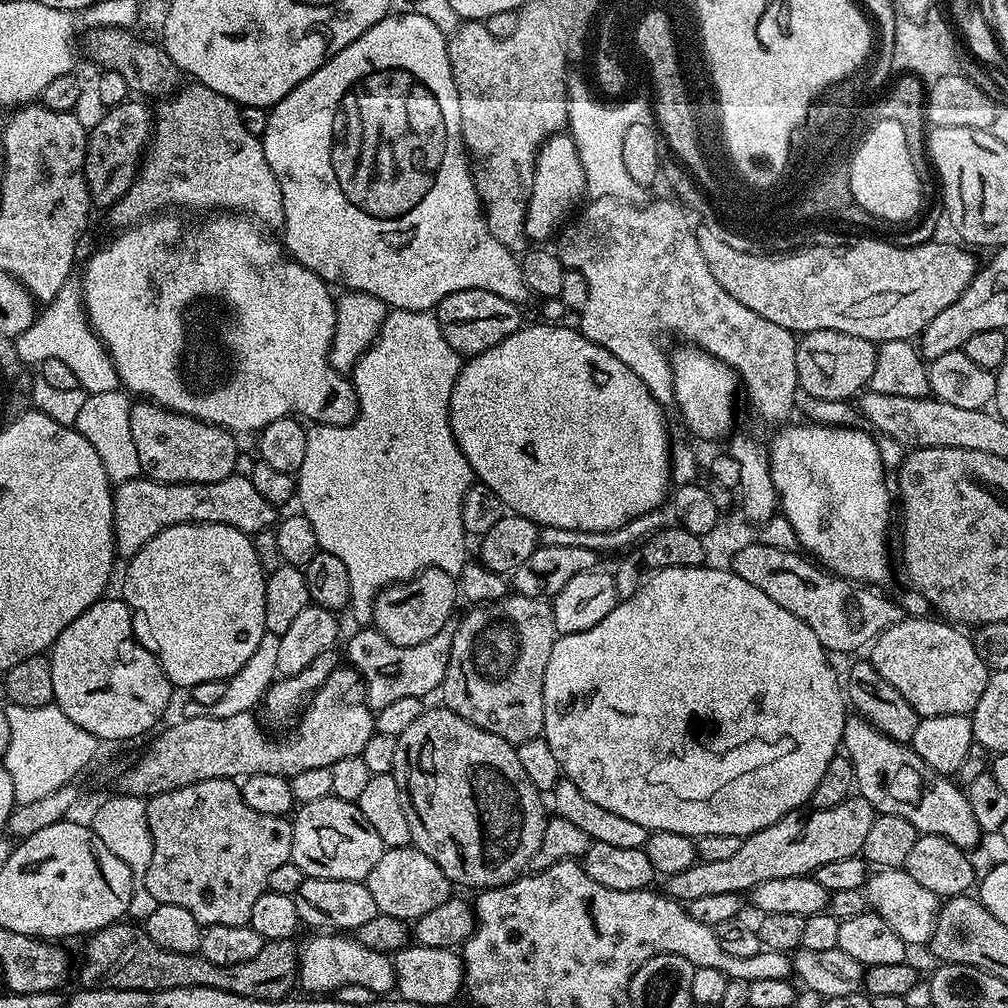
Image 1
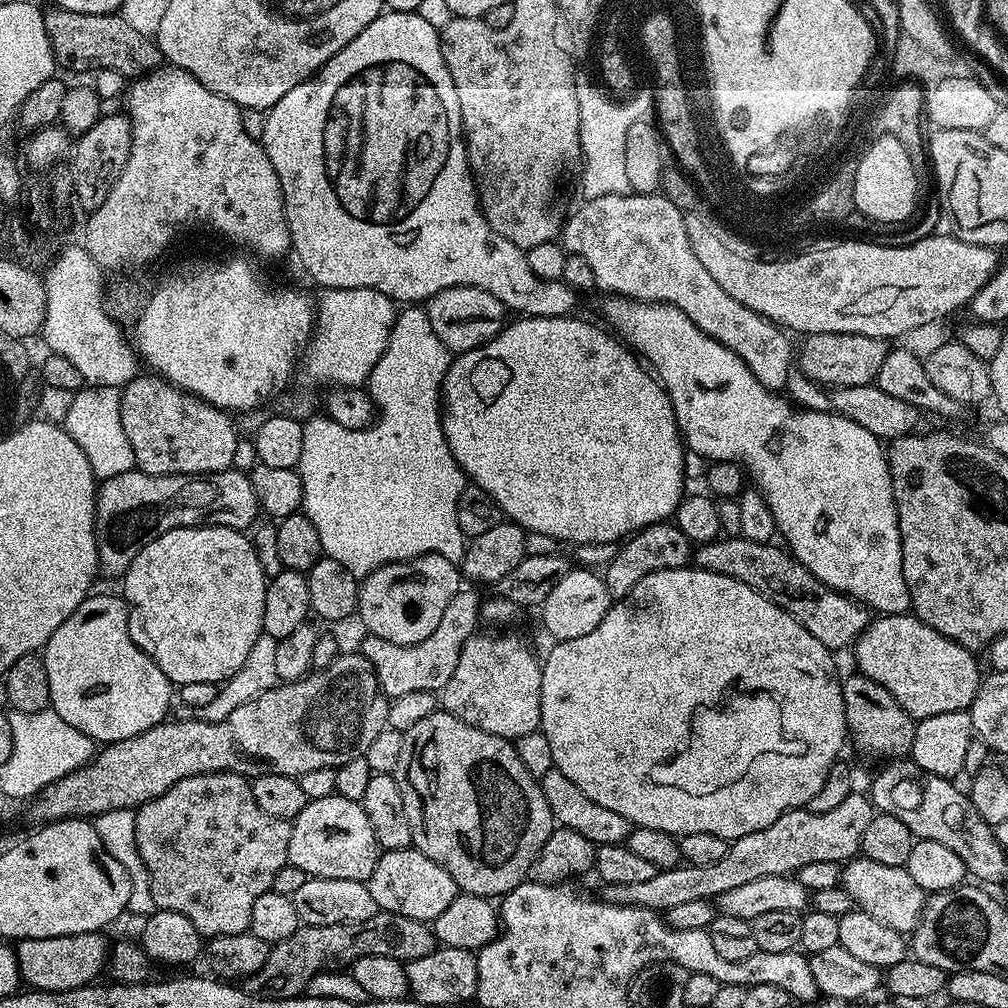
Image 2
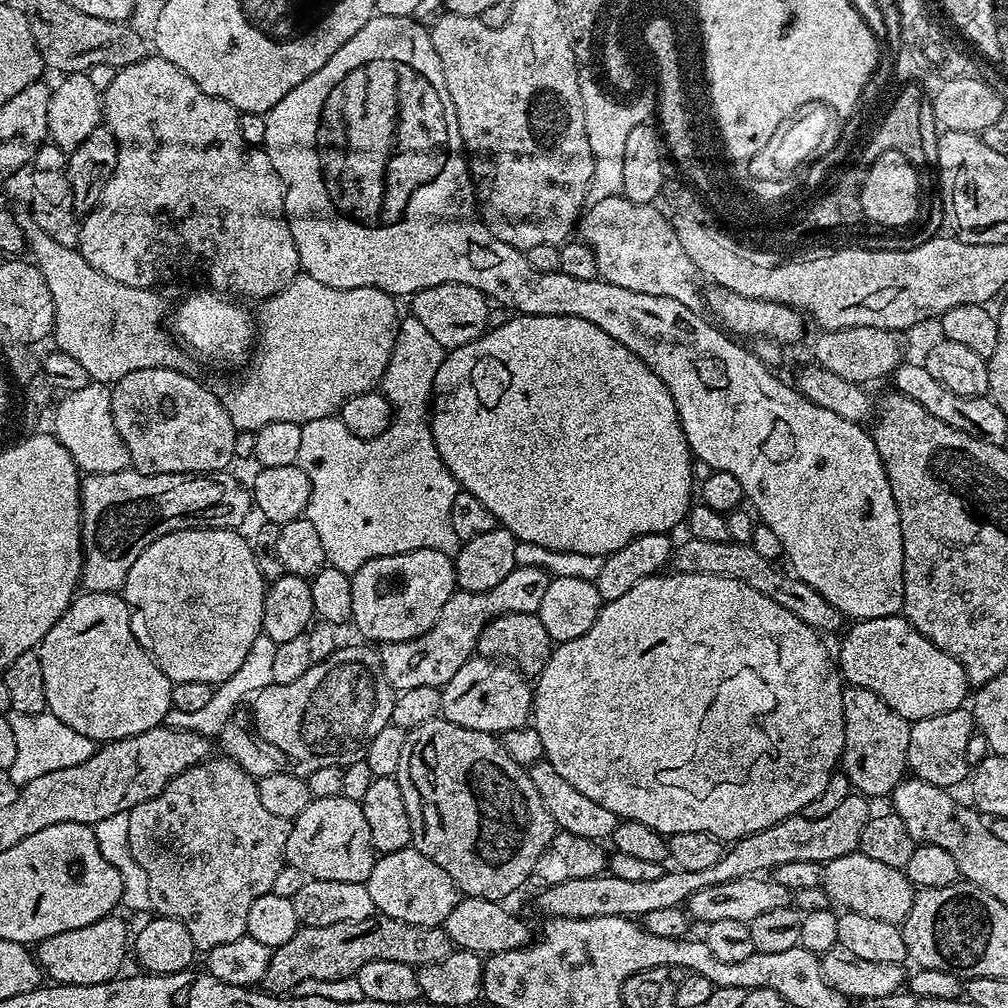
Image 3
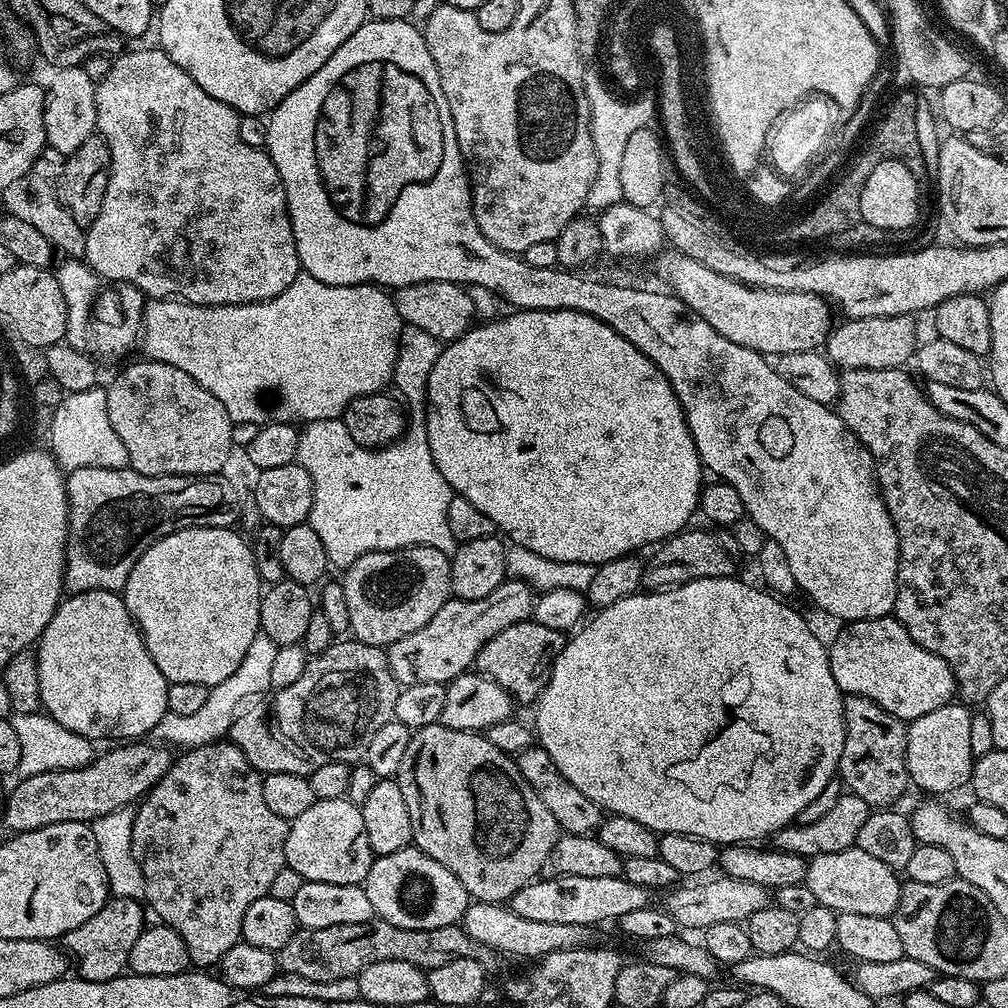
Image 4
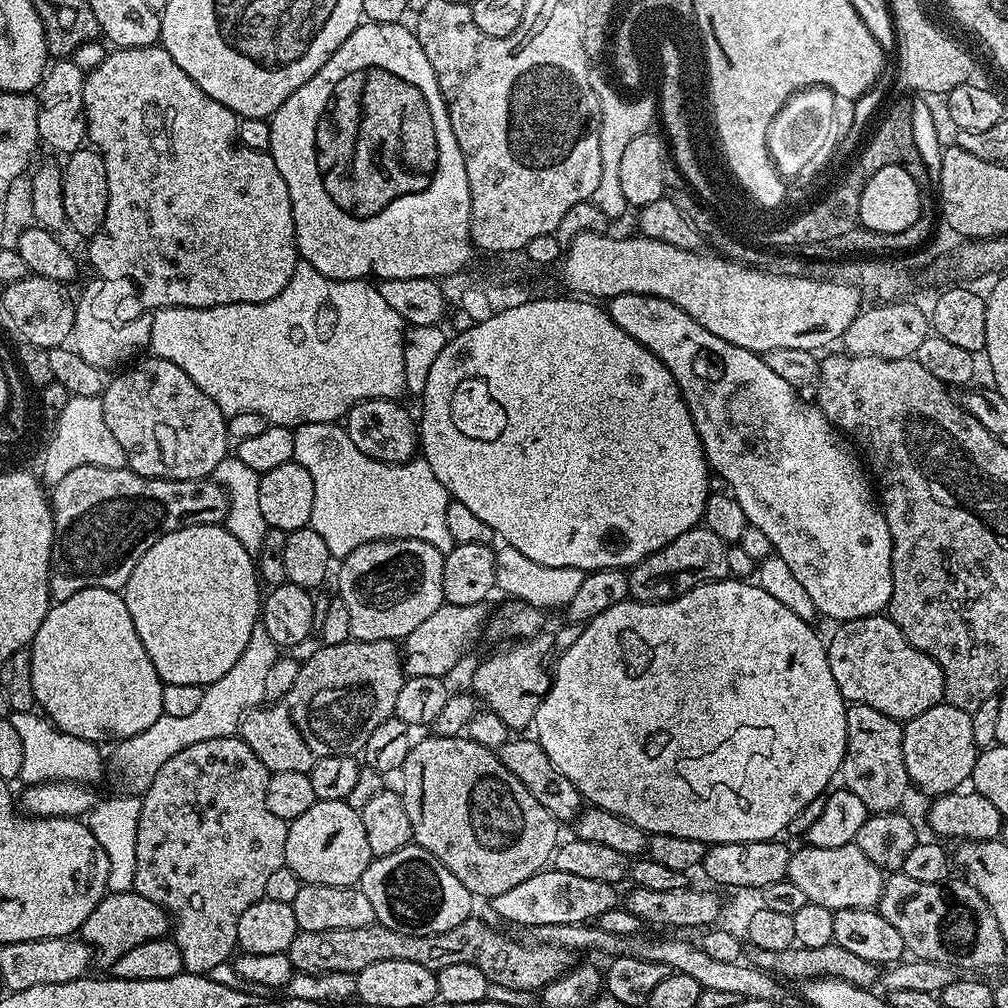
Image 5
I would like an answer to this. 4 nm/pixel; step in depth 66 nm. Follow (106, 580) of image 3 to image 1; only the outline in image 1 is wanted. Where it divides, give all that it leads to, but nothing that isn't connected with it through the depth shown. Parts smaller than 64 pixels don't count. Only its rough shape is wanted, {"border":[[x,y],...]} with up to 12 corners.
{"border":[[235,474],[209,484],[141,478],[112,494],[116,555],[179,524],[255,534],[277,505]]}

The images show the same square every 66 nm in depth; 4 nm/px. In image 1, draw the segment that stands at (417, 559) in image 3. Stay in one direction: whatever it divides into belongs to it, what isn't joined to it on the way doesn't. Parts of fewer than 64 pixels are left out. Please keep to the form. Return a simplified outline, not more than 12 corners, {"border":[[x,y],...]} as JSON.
{"border":[[437,568],[376,596],[372,624],[394,646],[449,627],[457,577]]}

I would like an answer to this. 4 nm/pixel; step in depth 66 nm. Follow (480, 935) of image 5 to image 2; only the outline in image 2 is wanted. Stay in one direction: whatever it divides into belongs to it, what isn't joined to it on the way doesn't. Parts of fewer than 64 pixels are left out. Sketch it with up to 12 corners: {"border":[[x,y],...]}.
{"border":[[376,911],[366,922],[304,924],[242,982],[295,1000],[335,960],[423,958],[425,921]]}

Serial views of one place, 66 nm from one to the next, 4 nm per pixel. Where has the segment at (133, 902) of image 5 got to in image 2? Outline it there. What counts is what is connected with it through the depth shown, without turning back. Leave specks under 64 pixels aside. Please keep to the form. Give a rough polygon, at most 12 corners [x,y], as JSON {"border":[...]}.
{"border":[[98,931],[19,941],[21,981],[69,992],[101,979]]}

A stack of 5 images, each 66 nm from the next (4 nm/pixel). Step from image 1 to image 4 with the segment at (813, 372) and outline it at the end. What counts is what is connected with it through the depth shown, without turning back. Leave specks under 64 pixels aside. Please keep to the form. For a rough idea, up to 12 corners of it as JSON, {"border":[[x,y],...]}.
{"border":[[912,316],[845,319],[828,333],[837,369],[904,368]]}

